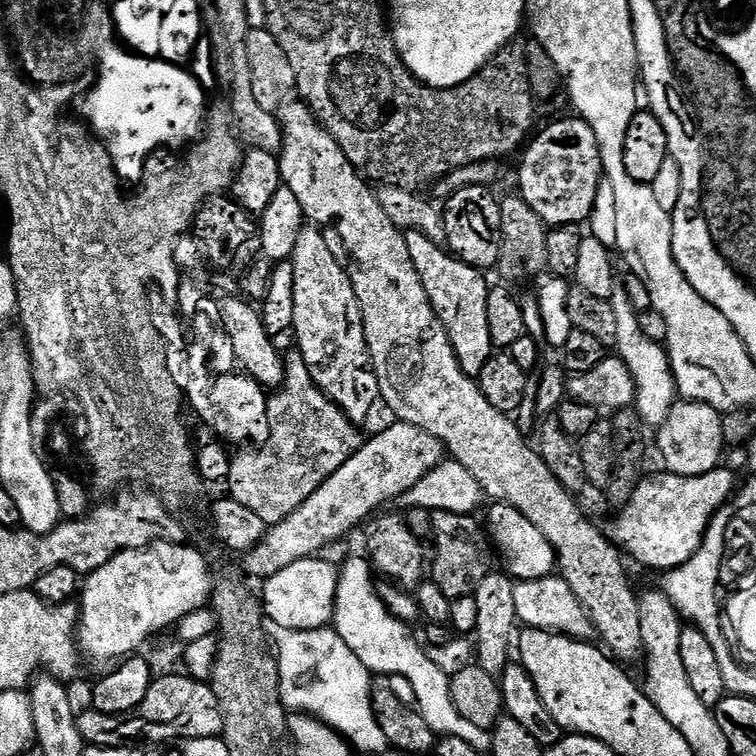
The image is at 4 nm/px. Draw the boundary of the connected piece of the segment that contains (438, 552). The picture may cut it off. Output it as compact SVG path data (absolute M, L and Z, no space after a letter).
M432 512L432 539L430 541L430 580L436 583L436 588L445 596L445 601L451 602L475 593L476 587L490 575L488 568L494 564L494 556L490 551L490 541L483 523L476 521L475 515L466 512Z

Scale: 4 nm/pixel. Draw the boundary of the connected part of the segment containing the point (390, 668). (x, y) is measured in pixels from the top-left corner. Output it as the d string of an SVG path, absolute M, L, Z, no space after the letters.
M352 556L344 564L341 563L337 578L336 603L331 623L342 642L354 650L358 662L362 662L369 673L381 672L384 676L401 676L404 679L412 687L411 699L415 711L432 732L444 738L466 742L481 754L491 753L491 735L485 729L466 722L466 718L454 710L448 685L450 677L442 674L442 670L430 662L427 651L416 644L409 627L388 612L377 595L377 585L372 582L374 572L371 563L367 557L360 556Z

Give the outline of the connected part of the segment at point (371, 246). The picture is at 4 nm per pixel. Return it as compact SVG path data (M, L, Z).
M303 102L285 104L278 113L278 119L282 133L278 159L283 187L294 190L294 198L298 198L298 206L302 206L305 221L338 230L338 234L342 234L342 242L346 242L352 285L362 310L364 337L372 373L378 378L382 404L396 415L393 417L399 423L418 426L426 430L426 434L438 438L444 445L445 453L457 464L466 466L470 474L474 474L474 482L478 482L481 493L487 499L489 496L489 501L510 506L518 510L518 514L530 518L530 522L542 530L546 542L550 542L556 555L558 574L568 583L578 602L588 612L595 635L600 635L599 643L625 665L641 659L644 643L640 596L632 589L632 584L624 573L620 550L605 533L604 536L600 533L598 525L588 521L587 514L576 505L577 497L566 491L562 482L554 478L554 474L550 474L539 451L524 441L527 439L525 433L520 431L519 423L509 413L494 410L494 406L486 402L486 394L482 394L479 383L462 371L454 354L454 346L442 322L436 317L436 311L422 286L422 278L418 278L418 270L414 270L405 233L392 225L390 218L386 218L373 187L366 183L365 177L346 158L342 146L338 146L336 139L316 121L314 113Z

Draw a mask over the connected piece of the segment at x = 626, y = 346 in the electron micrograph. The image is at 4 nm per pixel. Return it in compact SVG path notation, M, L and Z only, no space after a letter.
M617 286L611 298L611 306L614 310L614 319L618 321L618 334L614 345L615 355L624 361L628 372L632 376L632 387L634 389L634 411L649 429L659 429L666 422L673 404L677 403L678 393L676 391L676 379L672 376L672 365L668 362L668 354L663 343L646 338L640 329L640 317L635 306L630 302L623 286Z

